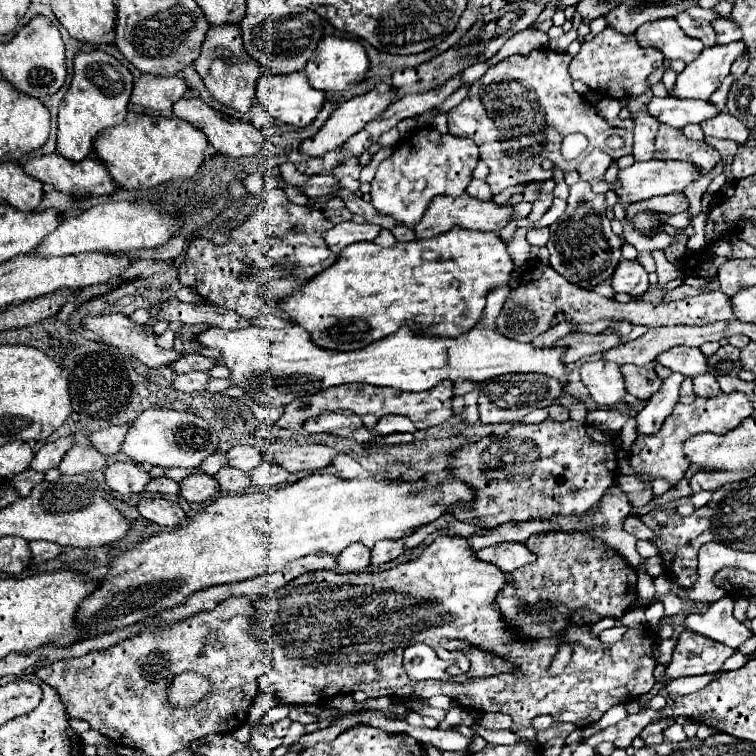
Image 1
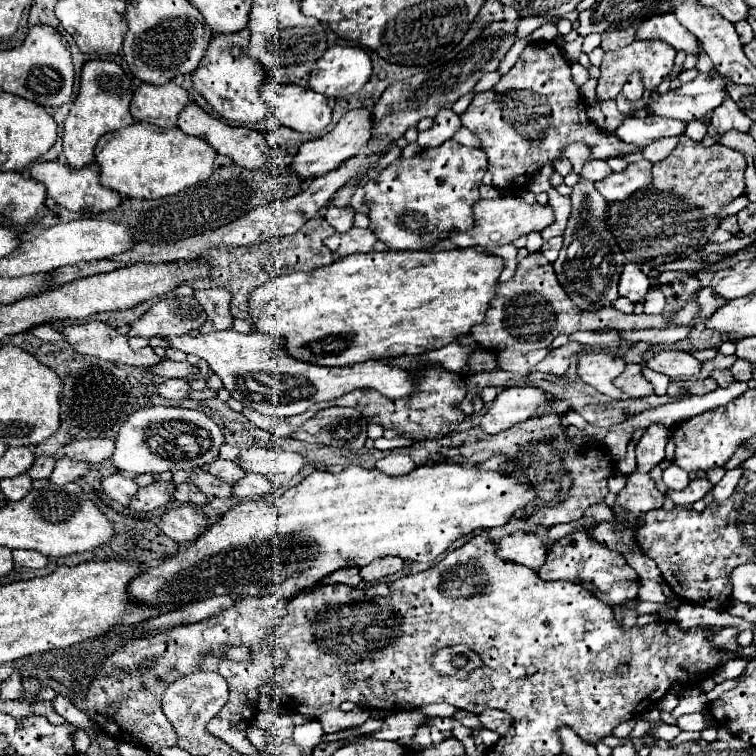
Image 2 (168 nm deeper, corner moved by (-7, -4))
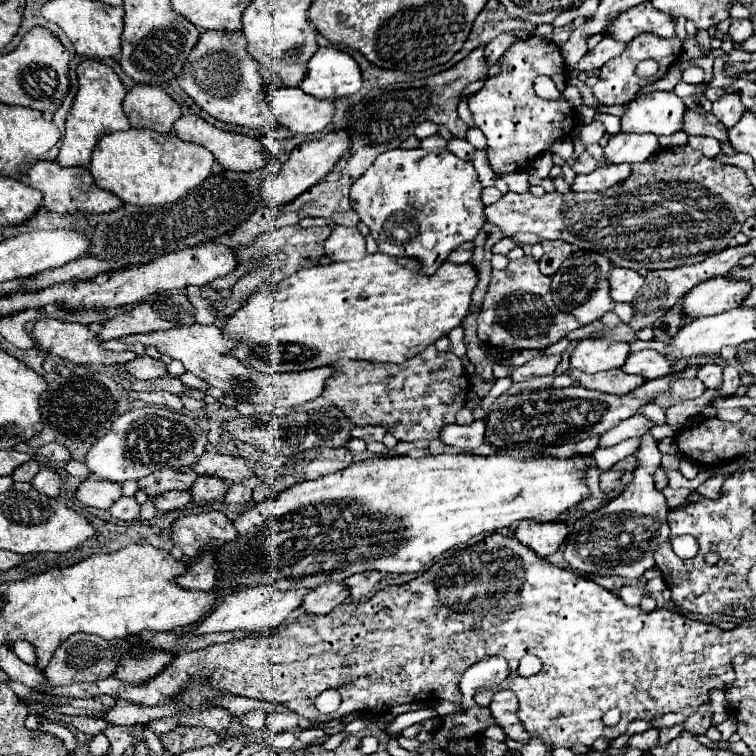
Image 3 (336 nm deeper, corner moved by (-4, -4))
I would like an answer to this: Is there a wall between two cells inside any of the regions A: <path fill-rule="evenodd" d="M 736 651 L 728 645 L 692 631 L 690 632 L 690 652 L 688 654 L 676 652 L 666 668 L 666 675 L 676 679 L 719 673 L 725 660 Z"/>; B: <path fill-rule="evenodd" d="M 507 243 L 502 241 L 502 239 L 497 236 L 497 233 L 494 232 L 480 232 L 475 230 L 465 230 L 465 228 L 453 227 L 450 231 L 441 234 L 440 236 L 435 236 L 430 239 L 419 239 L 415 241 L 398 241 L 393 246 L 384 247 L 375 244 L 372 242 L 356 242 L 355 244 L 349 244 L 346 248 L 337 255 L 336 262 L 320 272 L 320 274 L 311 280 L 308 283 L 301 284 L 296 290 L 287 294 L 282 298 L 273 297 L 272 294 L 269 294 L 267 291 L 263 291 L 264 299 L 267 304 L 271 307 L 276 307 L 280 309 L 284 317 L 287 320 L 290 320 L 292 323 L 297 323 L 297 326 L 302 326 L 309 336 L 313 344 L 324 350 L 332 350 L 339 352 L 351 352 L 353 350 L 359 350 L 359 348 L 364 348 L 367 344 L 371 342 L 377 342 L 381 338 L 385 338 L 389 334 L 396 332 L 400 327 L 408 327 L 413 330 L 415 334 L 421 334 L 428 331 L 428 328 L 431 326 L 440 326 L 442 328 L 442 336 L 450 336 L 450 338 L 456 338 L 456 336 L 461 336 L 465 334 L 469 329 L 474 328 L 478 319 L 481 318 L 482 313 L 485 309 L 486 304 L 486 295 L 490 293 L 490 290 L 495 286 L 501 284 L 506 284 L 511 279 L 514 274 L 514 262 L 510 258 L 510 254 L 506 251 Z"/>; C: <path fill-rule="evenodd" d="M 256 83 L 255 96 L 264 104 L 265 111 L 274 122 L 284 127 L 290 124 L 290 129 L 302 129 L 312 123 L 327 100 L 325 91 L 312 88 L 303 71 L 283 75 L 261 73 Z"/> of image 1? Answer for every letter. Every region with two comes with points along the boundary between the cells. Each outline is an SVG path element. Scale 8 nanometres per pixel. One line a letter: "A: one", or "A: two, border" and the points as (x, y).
A: one
B: one
C: one

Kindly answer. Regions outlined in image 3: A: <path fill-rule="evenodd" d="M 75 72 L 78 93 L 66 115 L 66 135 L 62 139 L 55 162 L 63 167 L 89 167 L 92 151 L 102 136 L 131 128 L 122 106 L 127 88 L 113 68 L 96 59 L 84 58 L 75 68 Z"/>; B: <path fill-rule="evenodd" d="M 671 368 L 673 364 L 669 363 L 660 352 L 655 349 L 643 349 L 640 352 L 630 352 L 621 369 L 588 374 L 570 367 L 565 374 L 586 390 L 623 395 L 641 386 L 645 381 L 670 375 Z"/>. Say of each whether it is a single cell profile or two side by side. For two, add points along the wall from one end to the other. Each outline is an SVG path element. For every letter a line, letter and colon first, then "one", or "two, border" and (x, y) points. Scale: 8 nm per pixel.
A: one
B: two, border (620, 369), (631, 374), (640, 375), (645, 380)

